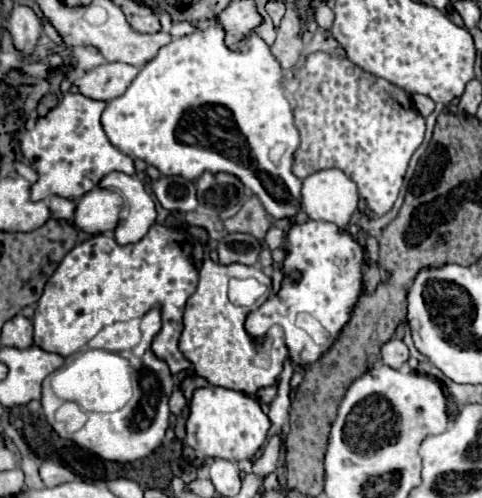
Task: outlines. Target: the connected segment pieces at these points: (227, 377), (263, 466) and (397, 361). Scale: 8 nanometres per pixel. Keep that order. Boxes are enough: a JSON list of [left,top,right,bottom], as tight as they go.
[[179,260,287,396],[243,436,281,478],[381,338,409,368]]

